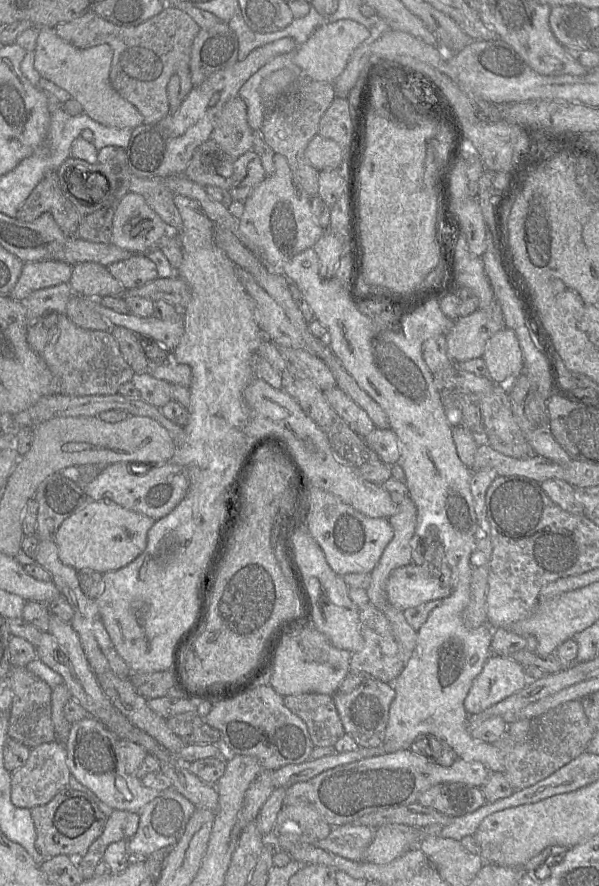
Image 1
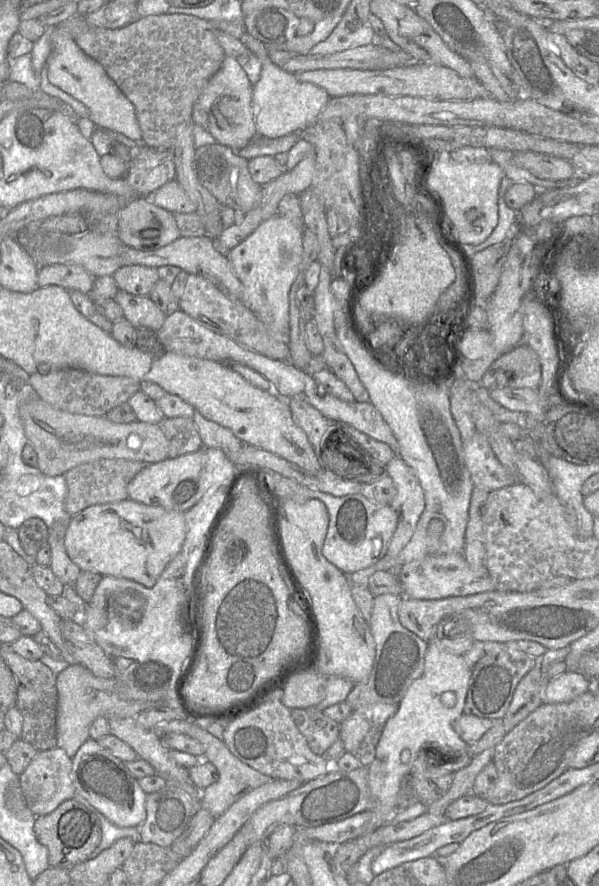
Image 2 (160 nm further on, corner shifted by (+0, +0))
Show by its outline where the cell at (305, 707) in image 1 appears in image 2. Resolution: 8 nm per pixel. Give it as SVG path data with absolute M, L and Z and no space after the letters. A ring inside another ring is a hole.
M317 706L294 708L291 715L311 751L316 755L324 755L340 738L340 724L326 716L324 710Z

